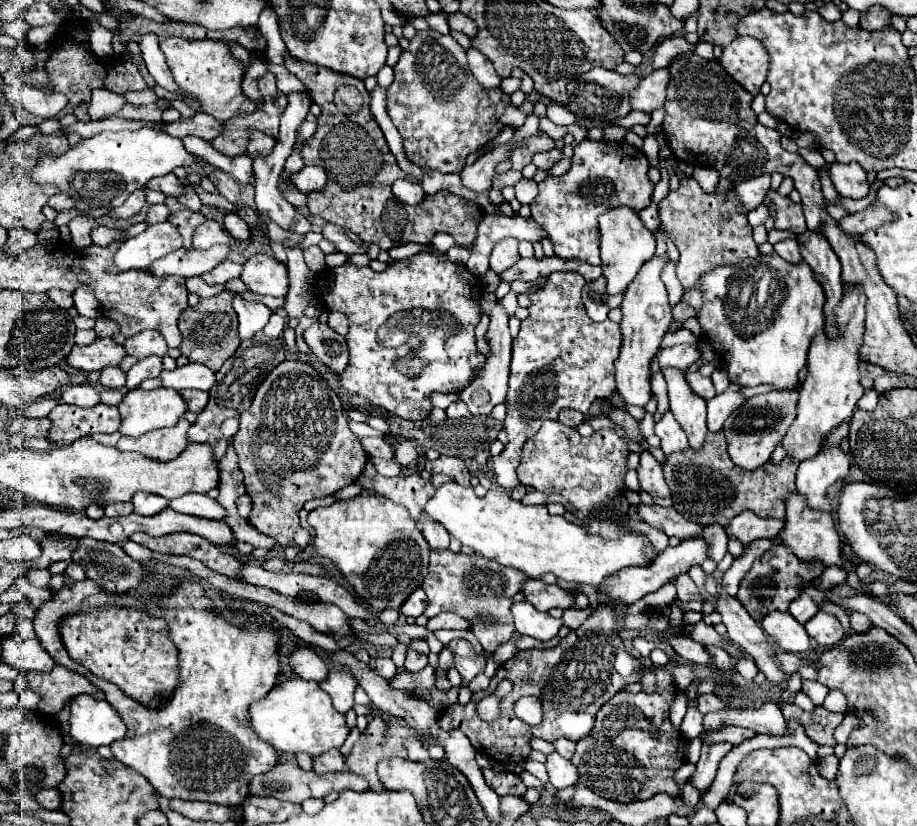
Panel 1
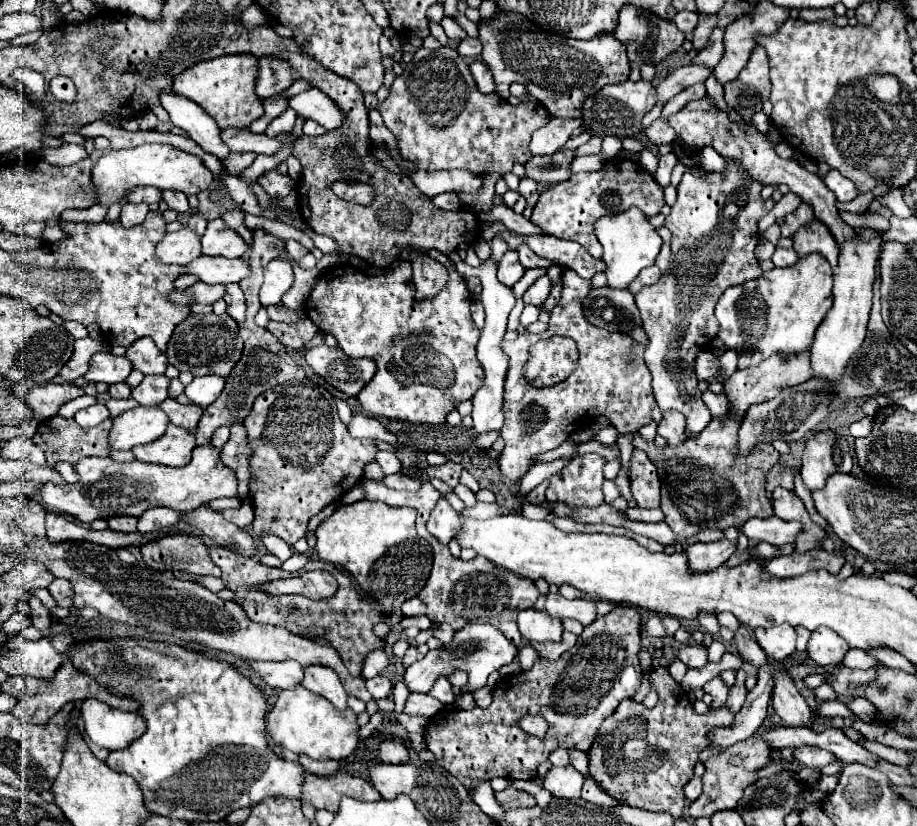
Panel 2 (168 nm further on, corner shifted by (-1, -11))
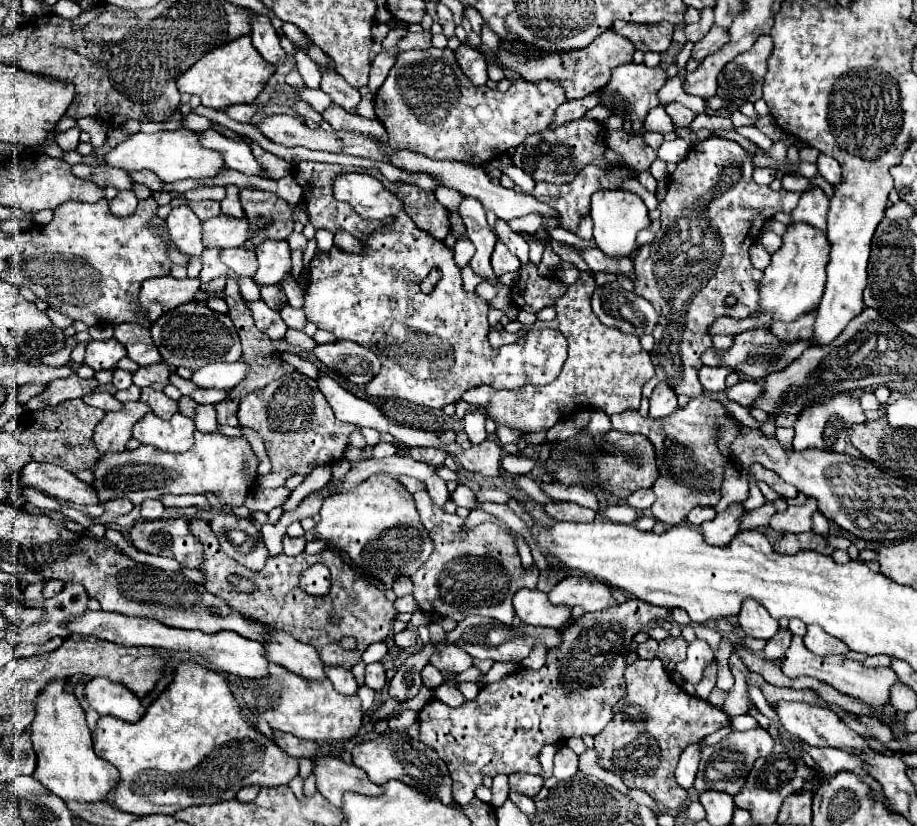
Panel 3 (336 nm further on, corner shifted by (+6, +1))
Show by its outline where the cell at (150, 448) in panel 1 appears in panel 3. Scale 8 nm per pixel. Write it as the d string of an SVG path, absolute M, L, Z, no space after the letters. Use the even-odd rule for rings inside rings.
M147 413L135 427L133 437L139 443L153 445L159 451L167 453L185 453L193 447L195 423L193 419L177 413L173 419L163 421L155 413Z

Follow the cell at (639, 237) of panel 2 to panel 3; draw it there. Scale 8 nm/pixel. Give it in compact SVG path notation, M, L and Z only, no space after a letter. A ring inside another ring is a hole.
M597 191L591 197L591 219L595 223L593 239L597 247L609 257L631 257L637 249L637 233L651 225L647 207L639 195L631 191Z

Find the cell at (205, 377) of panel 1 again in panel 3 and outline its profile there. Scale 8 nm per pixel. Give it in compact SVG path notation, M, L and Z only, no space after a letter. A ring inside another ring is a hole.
M243 361L237 363L209 363L197 369L191 381L201 389L231 389L247 375Z

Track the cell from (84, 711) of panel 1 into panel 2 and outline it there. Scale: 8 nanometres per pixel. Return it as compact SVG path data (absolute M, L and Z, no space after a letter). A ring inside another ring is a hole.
M98 699L84 701L80 711L86 725L86 737L98 747L104 747L108 751L128 747L134 739L138 739L146 731L144 717L140 717L138 711L126 713L108 707Z

